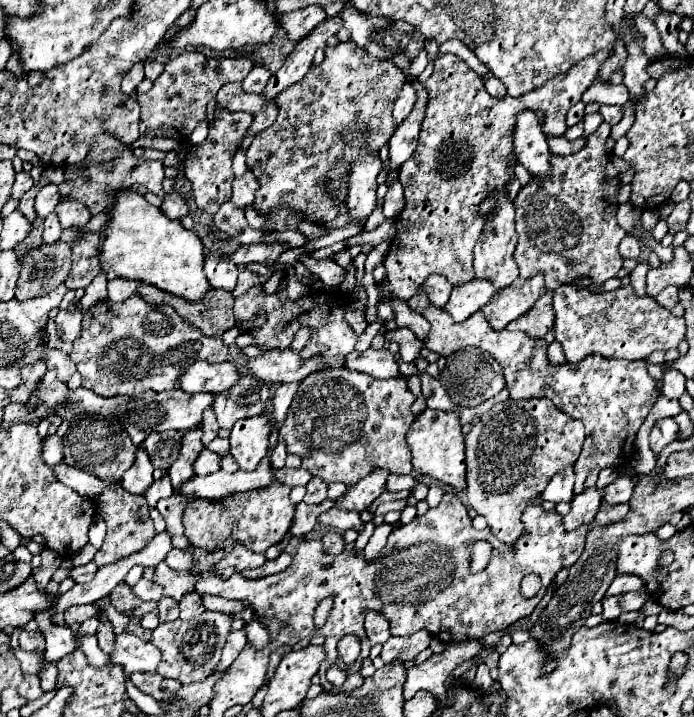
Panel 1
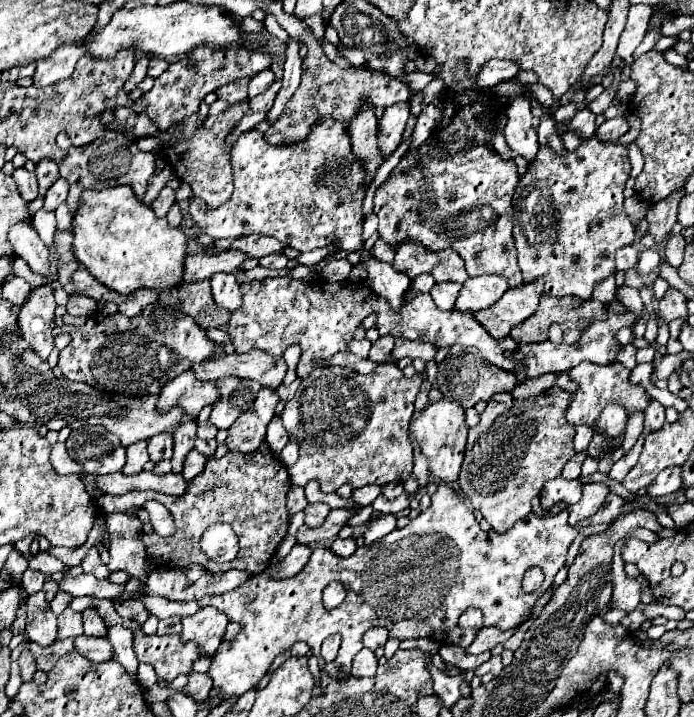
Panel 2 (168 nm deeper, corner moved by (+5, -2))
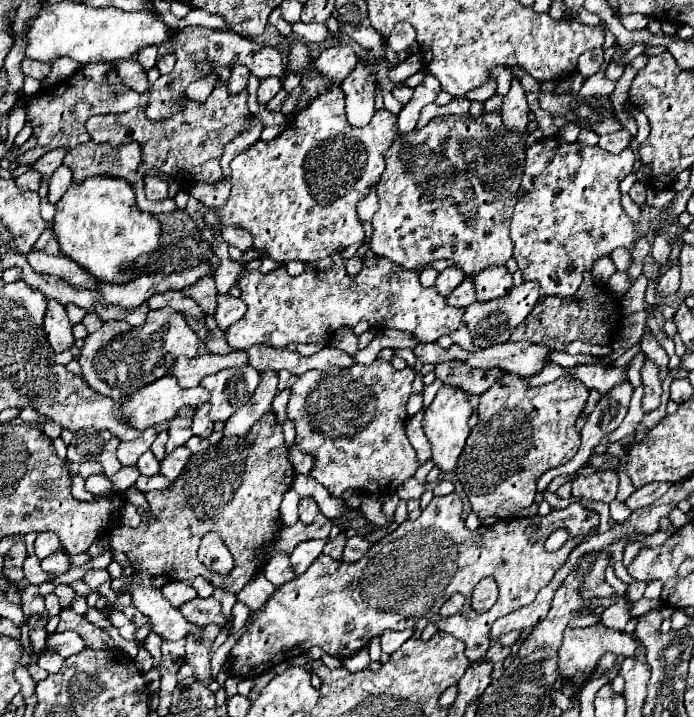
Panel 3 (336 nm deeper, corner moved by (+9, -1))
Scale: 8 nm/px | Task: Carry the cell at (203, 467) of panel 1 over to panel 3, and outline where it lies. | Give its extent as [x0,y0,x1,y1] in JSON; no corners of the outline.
[161,446,191,482]

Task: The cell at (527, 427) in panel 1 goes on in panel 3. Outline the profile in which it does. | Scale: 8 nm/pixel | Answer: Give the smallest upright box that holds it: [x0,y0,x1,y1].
[455,374,589,518]

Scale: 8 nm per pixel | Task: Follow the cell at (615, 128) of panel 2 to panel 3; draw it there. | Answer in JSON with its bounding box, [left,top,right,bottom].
[599,128,631,154]

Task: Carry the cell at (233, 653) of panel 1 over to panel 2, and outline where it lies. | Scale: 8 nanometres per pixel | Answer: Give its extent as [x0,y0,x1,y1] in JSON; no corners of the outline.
[187,673,213,701]

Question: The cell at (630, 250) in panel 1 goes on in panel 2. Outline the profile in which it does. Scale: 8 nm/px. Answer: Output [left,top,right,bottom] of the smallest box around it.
[615,245,639,271]

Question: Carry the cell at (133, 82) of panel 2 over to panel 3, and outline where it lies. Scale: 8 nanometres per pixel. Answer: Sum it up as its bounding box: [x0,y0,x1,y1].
[137,46,157,70]

